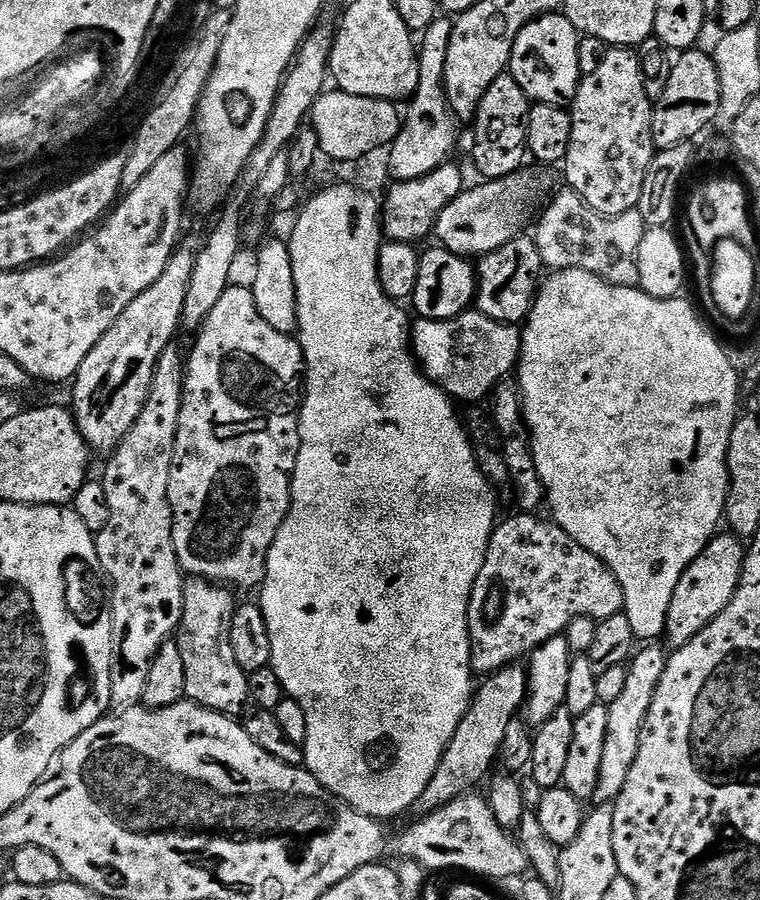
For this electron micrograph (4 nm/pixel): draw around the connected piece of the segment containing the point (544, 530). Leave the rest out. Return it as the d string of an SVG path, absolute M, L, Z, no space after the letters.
M515 514L509 520L501 519L496 527L492 529L492 537L490 538L490 546L486 550L486 562L482 566L482 570L478 574L478 582L474 582L472 587L472 597L470 598L470 638L472 639L472 671L481 677L487 678L492 673L507 668L510 664L515 664L521 658L527 657L529 654L541 648L550 638L561 635L570 626L570 622L574 622L583 616L589 616L597 622L610 618L611 616L619 616L624 610L624 595L622 594L622 586L618 582L618 578L609 568L607 568L601 560L594 554L590 554L590 550L586 550L578 542L574 542L574 538L570 538L570 534L566 534L566 530L559 528L551 519L539 520L536 514Z

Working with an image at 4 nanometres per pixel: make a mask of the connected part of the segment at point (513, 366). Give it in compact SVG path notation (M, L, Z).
M479 310L463 312L453 320L420 318L414 324L414 352L422 361L424 375L456 402L487 401L496 387L517 371L521 341L517 325L504 324Z

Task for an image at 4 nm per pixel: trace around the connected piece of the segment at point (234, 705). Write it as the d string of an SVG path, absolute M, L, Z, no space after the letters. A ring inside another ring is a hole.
M192 578L184 586L184 616L180 619L178 643L186 666L185 697L215 712L237 714L245 711L248 699L248 673L238 666L234 646L230 646L230 626L238 607L233 589L210 580Z

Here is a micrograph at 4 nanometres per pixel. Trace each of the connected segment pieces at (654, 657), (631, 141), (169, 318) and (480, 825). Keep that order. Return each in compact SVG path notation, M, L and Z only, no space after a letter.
M660 646L641 647L633 655L627 665L626 687L622 690L620 697L608 705L610 730L606 734L606 747L602 750L602 770L598 778L598 790L594 797L597 805L611 804L616 801L622 786L626 786L626 777L634 767L634 758L638 758L638 742L642 734L642 726L646 722L648 711L654 702L658 686L662 682L662 674L668 665L669 653L656 647Z
M612 46L602 58L602 66L594 74L581 79L576 96L570 102L572 133L570 146L562 161L567 187L576 192L598 214L617 216L639 209L644 183L652 165L652 110L654 104L644 85L644 71L639 55L628 46Z
M177 247L162 278L158 278L154 286L142 290L142 294L126 306L122 318L114 322L76 371L71 385L72 400L76 403L74 415L80 433L93 453L111 454L122 438L126 438L130 426L138 422L138 414L142 414L156 378L156 367L164 351L173 347L176 331L181 331L186 292L190 290L197 255L184 247Z
M480 794L459 796L430 815L413 819L413 824L396 836L396 848L401 852L400 856L417 860L422 867L432 872L448 872L451 868L457 868L460 872L473 872L476 876L489 876L492 880L523 877L523 872L529 871L530 856L512 837L515 835L500 825L487 799L483 795L476 795Z

